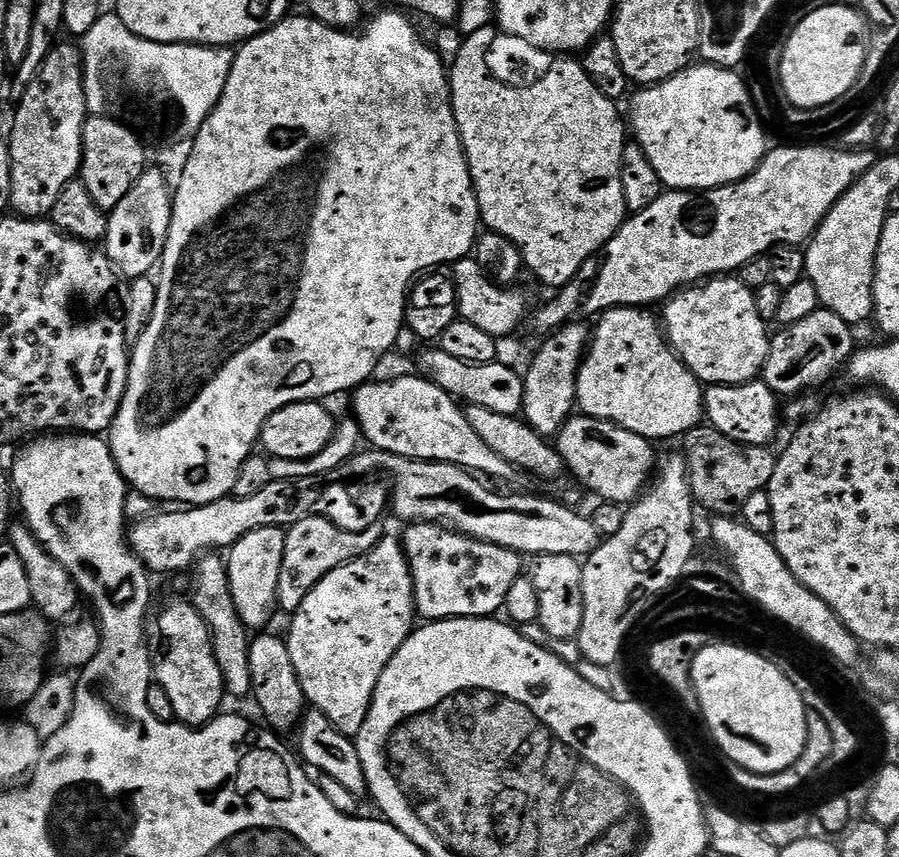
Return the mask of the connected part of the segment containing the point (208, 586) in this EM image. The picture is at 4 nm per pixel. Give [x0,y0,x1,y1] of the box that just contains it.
[190,554,252,697]

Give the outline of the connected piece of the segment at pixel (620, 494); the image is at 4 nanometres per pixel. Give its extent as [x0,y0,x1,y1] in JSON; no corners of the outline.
[558,414,658,506]

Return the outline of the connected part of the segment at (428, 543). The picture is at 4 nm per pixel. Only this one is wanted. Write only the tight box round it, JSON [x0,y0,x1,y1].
[402,522,525,621]

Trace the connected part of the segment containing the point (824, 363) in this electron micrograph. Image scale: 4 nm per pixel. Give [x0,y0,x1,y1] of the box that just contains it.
[762,310,858,397]

